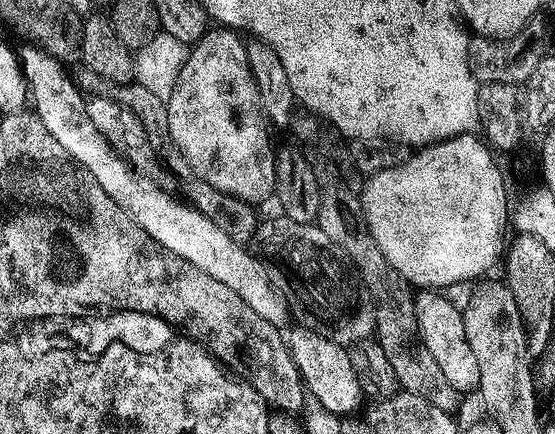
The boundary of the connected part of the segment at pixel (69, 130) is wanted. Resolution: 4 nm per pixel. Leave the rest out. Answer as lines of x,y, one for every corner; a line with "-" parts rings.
32,43
19,48
18,58
30,92
31,110
42,121
42,125
46,125
46,130
54,136
54,141
58,141
58,145
66,149
75,163
82,164
90,172
94,181
98,181
98,185
106,189
108,196
155,243
190,261
198,269
202,269
202,273
214,277
214,281
222,281
226,289
234,289
234,293
238,293
238,297
242,297
242,301
246,301
246,305
250,305
250,309
254,309
254,313
258,313
262,321
270,321
270,325
278,328
289,326
288,306
272,288
266,269
257,256
247,246
234,242
229,235
222,233
222,229
218,229
218,225
214,225
214,221
196,210
195,206
181,201
175,194
167,195
157,180
147,179
133,169
128,160
109,145
106,137
102,137
102,133
94,129
94,121
86,117
85,96
74,82
73,76
71,79
67,75
59,58

